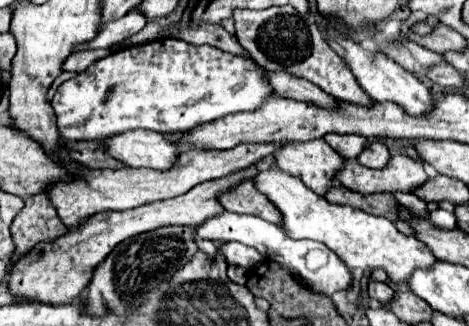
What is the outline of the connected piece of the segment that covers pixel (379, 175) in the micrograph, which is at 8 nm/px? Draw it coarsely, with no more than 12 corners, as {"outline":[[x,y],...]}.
{"outline":[[393,156],[381,170],[345,160],[337,176],[359,194],[413,192],[423,164]]}

